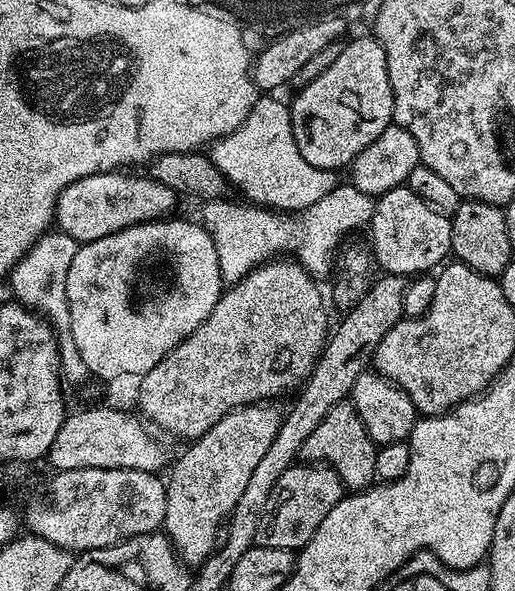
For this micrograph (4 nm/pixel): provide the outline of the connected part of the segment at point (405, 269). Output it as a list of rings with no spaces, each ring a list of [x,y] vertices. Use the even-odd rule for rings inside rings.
[[[407,185],[392,188],[392,192],[381,195],[374,203],[374,215],[368,223],[370,230],[369,249],[375,263],[383,266],[382,270],[387,274],[398,274],[403,276],[417,276],[433,271],[441,267],[451,257],[452,251],[452,228],[450,218],[442,214],[436,208],[432,208],[416,192],[412,192]]]

